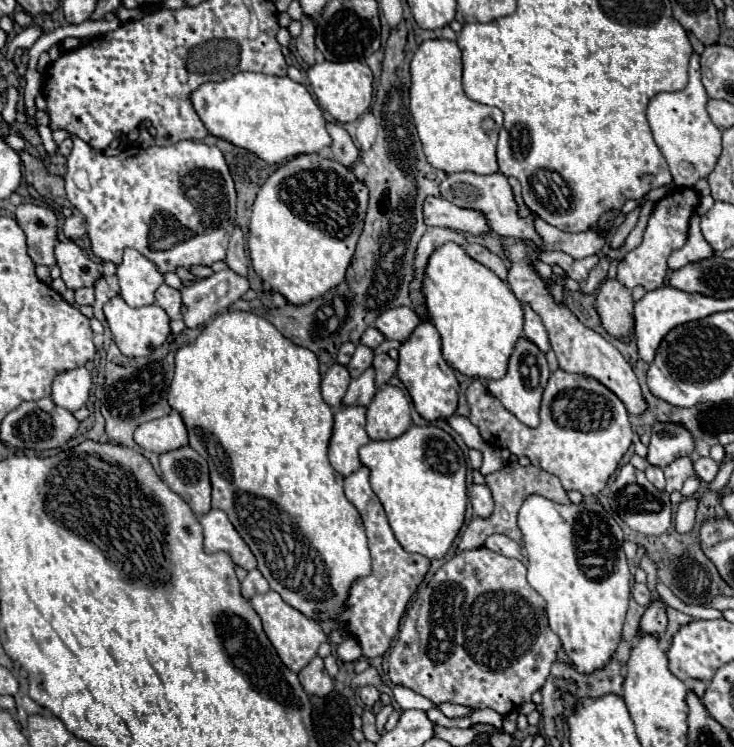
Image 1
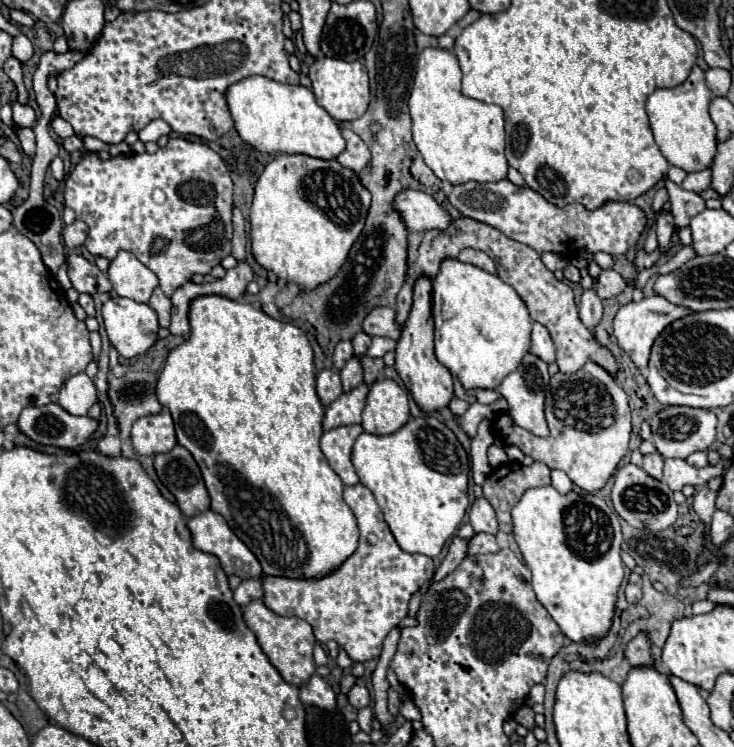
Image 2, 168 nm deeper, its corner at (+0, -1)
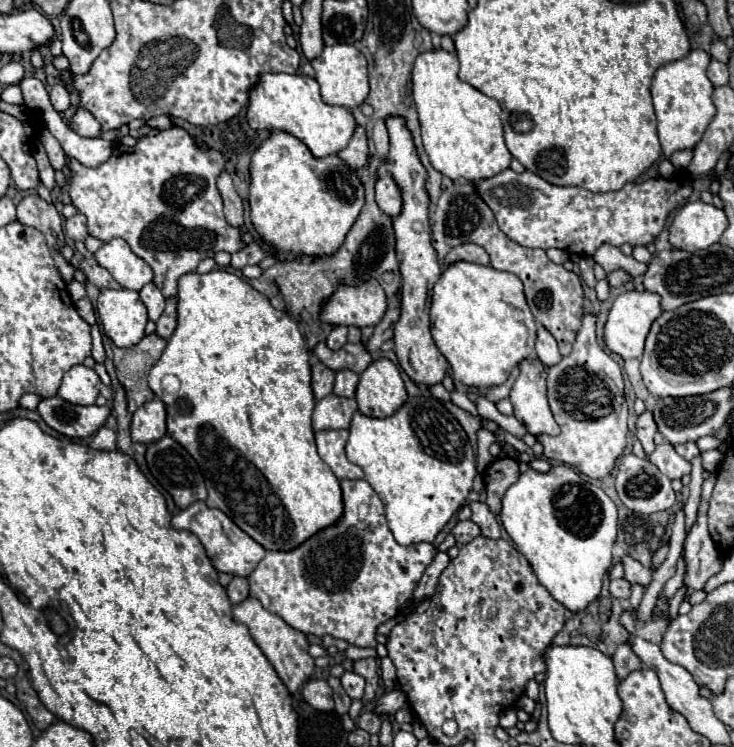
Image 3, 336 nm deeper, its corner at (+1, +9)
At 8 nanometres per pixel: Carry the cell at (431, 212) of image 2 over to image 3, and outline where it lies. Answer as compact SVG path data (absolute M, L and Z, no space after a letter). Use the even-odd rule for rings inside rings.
M381 166L377 170L377 184L375 184L375 200L381 212L395 218L401 212L401 192L395 186L391 174Z

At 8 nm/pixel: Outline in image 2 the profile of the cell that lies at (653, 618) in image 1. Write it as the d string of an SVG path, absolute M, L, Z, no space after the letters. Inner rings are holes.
M642 630L636 638L632 638L626 646L626 658L630 660L632 666L648 666L652 664L652 658L650 658L650 634L646 630Z

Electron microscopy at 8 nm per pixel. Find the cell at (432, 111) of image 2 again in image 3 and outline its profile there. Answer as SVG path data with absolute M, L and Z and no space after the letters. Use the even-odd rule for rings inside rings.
M431 50L417 56L413 66L413 98L419 112L421 122L421 136L425 152L433 164L435 170L439 170L443 176L451 180L471 180L479 182L485 178L491 178L511 164L511 152L505 146L503 140L503 126L501 126L501 106L497 100L485 96L471 84L459 80L459 60L455 54L449 54L445 50Z

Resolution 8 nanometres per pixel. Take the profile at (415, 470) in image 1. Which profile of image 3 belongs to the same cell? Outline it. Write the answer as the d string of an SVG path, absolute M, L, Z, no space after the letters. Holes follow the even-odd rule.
M411 396L393 416L389 418L369 418L359 410L353 414L349 426L349 440L345 446L347 458L361 466L365 480L373 486L385 504L389 528L401 546L417 542L433 542L441 528L451 520L451 516L465 504L471 492L473 478L477 474L473 446L455 420L455 416L433 396Z

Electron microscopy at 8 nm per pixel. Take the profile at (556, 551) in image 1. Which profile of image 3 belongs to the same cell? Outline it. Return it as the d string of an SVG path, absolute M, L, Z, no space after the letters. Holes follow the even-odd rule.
M555 464L545 474L527 470L503 494L499 518L517 550L529 560L539 584L567 610L585 610L599 596L617 536L617 508L599 486L585 482L565 464Z

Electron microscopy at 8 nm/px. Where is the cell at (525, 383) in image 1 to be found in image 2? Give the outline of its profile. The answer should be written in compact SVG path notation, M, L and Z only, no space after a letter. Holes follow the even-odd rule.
M528 352L522 358L520 366L512 374L508 374L502 380L502 384L498 386L498 394L506 398L508 412L514 418L514 422L520 428L524 428L536 436L548 436L548 426L546 426L546 418L544 418L544 390L548 386L548 380L550 380L550 376L548 376L546 362L542 362L538 356Z

